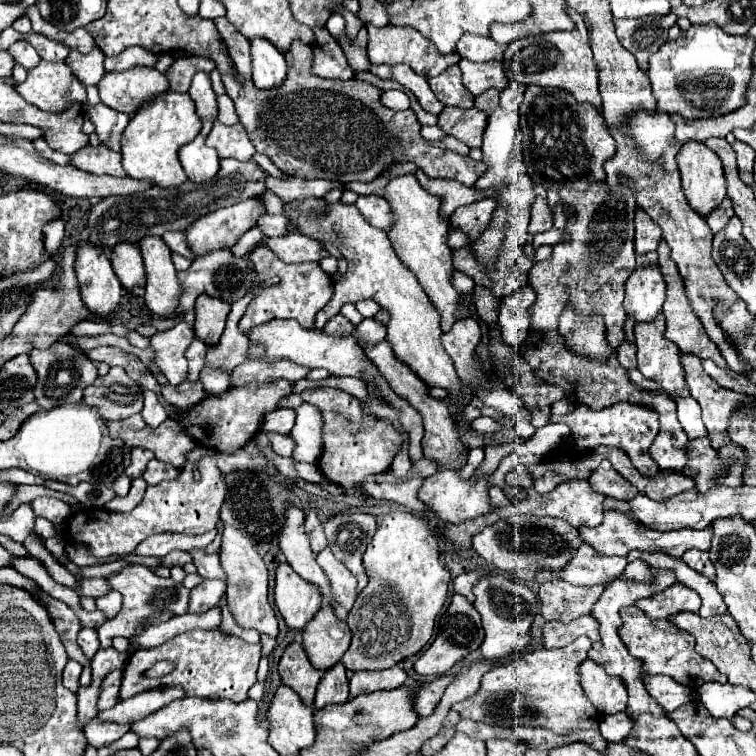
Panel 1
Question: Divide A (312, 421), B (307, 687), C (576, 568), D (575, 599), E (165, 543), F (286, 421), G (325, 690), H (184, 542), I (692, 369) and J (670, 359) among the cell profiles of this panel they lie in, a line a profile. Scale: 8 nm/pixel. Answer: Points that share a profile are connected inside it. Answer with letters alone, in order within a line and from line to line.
A
B
C
D
E H
F
G
I
J

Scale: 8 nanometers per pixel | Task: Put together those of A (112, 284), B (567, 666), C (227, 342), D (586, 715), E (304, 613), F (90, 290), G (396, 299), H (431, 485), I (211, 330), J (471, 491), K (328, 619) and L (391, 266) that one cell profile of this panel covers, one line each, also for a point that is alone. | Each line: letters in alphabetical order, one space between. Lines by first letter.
A F
B D
C
E
G L
H J
I
K

